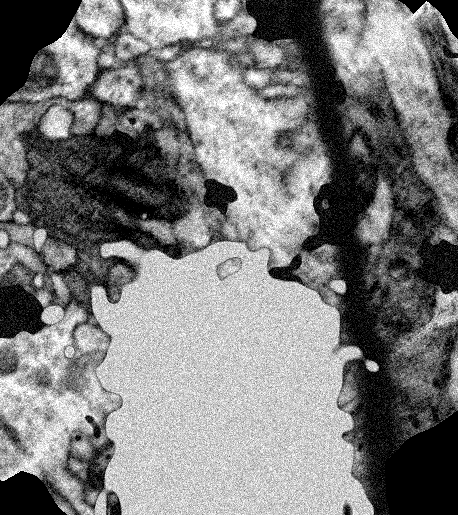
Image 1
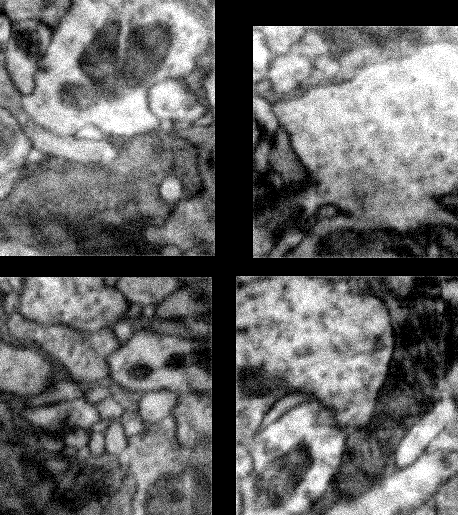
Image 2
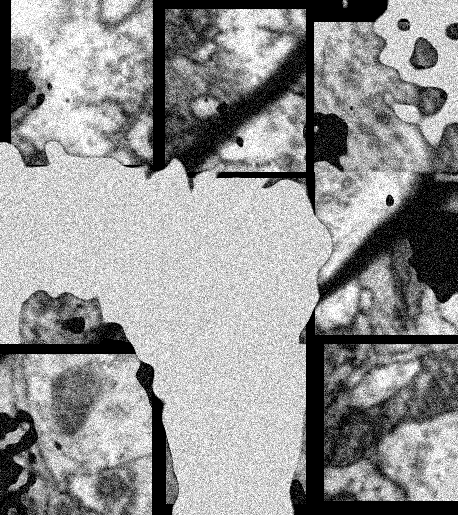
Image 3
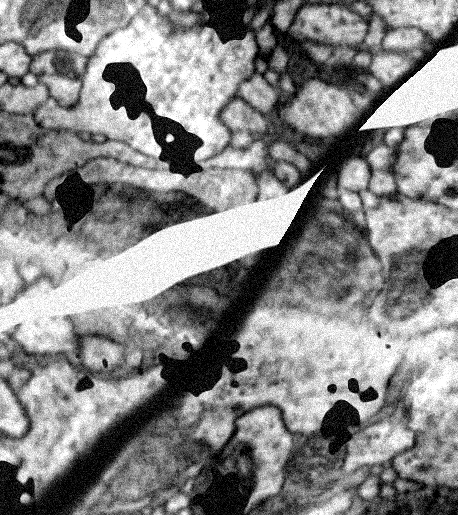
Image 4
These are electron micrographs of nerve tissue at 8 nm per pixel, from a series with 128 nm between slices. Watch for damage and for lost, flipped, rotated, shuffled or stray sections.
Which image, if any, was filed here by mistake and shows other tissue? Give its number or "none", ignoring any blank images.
none

